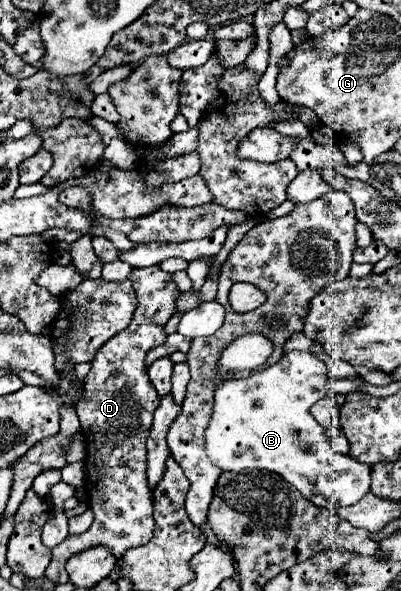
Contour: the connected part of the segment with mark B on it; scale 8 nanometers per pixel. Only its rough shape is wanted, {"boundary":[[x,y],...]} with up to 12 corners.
{"boundary":[[287,352],[215,388],[205,452],[269,470],[315,506],[357,504],[371,468],[309,408],[325,364]]}

